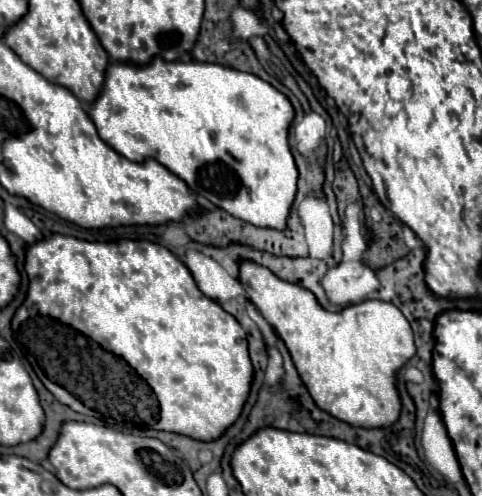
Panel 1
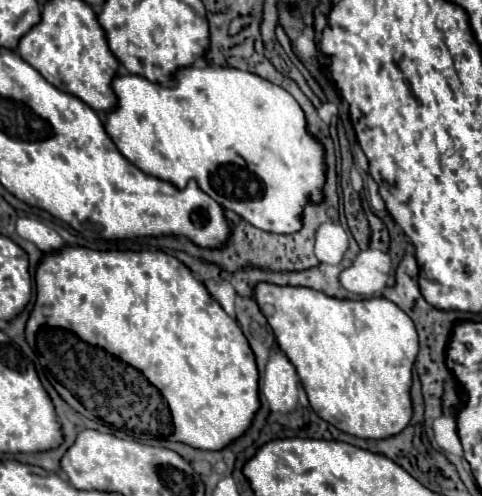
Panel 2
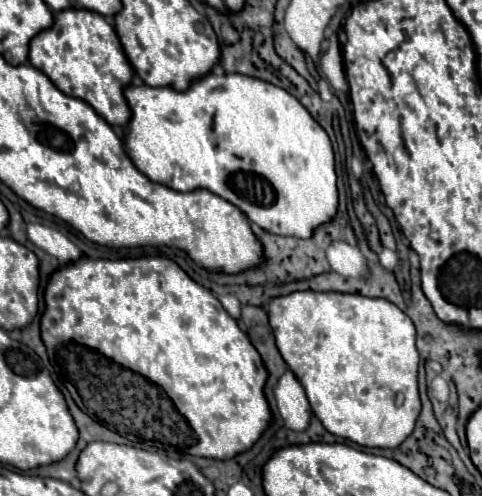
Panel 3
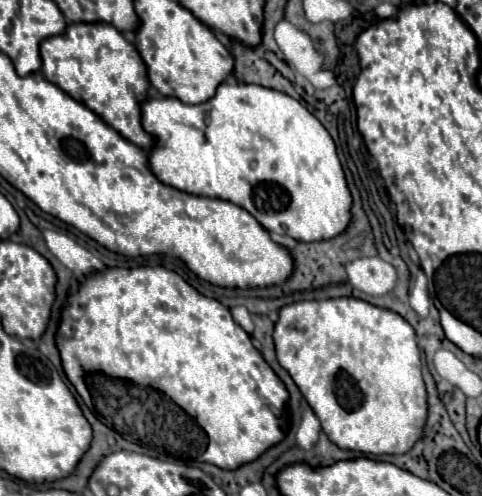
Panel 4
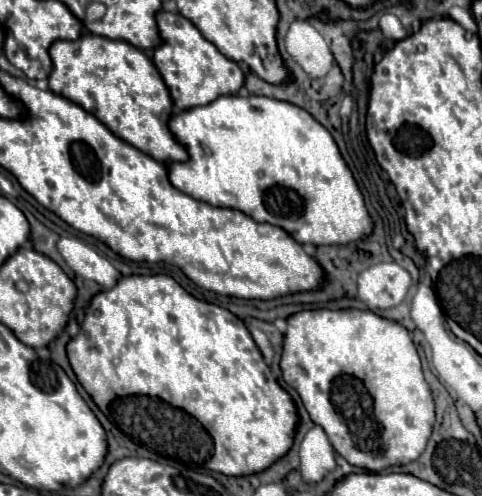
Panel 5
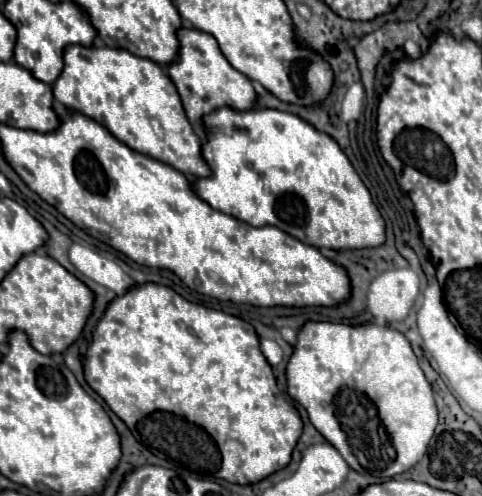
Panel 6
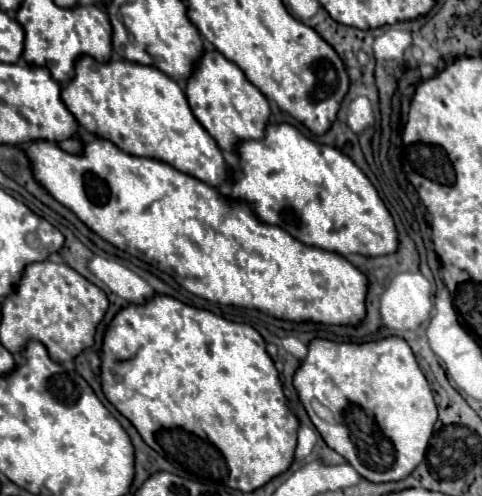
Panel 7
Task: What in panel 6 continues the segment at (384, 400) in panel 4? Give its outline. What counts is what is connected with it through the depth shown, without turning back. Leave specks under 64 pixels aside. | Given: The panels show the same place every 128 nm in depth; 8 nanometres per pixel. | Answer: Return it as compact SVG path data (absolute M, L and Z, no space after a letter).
M310 320L298 332L286 380L288 394L306 408L314 428L348 460L352 470L388 480L426 454L438 410L432 388L402 332L374 322L350 326Z

